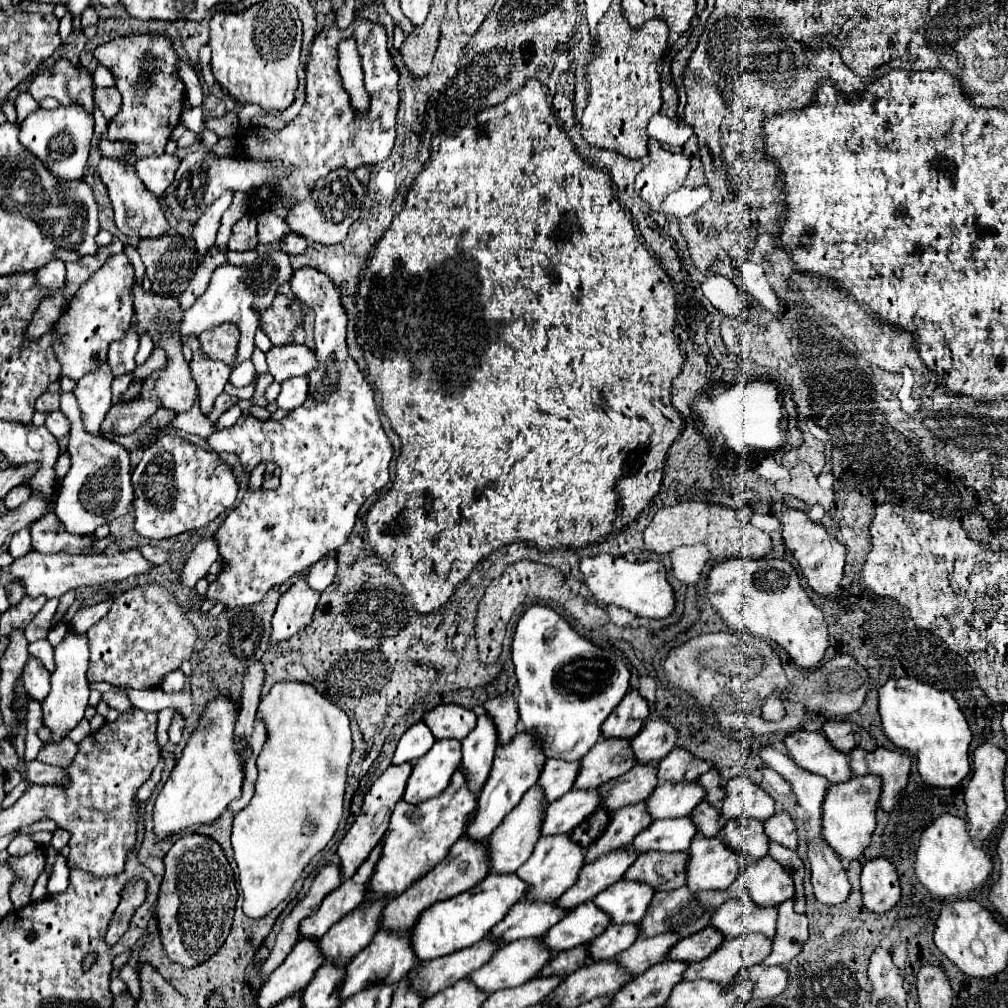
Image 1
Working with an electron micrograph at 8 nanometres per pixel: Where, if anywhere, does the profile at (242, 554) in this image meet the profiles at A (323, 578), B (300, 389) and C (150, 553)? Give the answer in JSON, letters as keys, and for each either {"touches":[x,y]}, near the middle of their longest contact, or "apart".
{"A":{"touches":[313,564]},"B":{"touches":[305,397]},"C":"apart"}

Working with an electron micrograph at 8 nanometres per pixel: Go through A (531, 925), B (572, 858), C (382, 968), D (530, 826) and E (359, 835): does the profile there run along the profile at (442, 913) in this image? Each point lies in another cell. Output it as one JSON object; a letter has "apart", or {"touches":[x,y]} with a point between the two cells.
{"A":{"touches":[502,918]},"B":{"touches":[523,882]},"C":{"touches":[411,947]},"D":{"touches":[501,874]},"E":"apart"}

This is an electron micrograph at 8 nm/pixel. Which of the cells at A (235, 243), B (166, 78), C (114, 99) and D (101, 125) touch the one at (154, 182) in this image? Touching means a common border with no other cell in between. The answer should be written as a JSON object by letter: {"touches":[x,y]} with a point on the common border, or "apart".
{"A":"apart","B":{"touches":[149,155]},"C":"apart","D":"apart"}

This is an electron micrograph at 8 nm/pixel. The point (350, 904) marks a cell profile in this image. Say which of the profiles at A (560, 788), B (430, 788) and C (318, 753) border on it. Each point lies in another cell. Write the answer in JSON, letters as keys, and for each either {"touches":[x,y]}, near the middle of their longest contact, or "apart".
{"A":"apart","B":"apart","C":"apart"}

